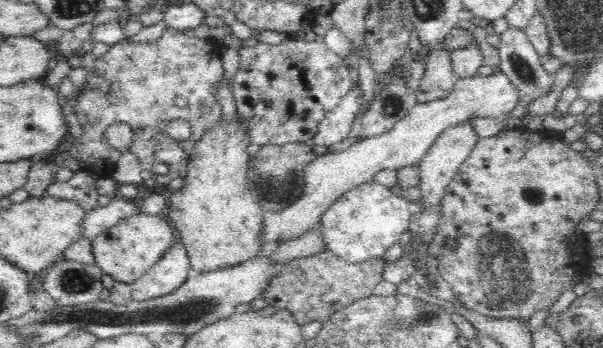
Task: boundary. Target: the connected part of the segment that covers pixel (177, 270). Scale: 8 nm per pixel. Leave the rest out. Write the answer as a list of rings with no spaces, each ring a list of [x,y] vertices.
[[[177,238],[174,246],[156,262],[142,278],[131,283],[134,302],[152,300],[180,288],[188,278],[191,262],[183,243]]]

